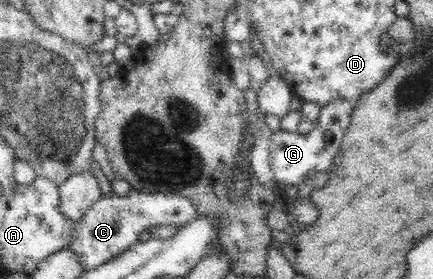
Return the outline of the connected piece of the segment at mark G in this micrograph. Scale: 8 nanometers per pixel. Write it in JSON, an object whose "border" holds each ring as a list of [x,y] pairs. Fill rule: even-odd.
{"border":[[[338,99],[321,108],[319,120],[314,123],[309,134],[298,134],[297,131],[292,133],[286,130],[273,132],[270,139],[269,162],[275,181],[280,186],[295,189],[300,183],[308,180],[304,177],[310,169],[314,169],[317,173],[328,171],[341,148],[354,108],[354,102]]]}

